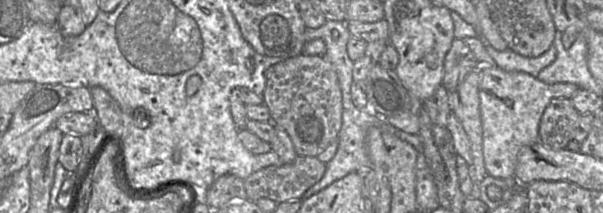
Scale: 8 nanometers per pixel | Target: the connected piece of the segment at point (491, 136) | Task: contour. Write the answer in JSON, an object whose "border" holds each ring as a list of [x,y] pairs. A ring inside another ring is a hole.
{"border":[[[498,66],[482,68],[479,98],[487,174],[500,179],[515,177],[520,149],[539,142],[539,124],[547,105],[552,99],[571,99],[579,89],[571,83],[546,84],[525,72],[509,72]]]}

